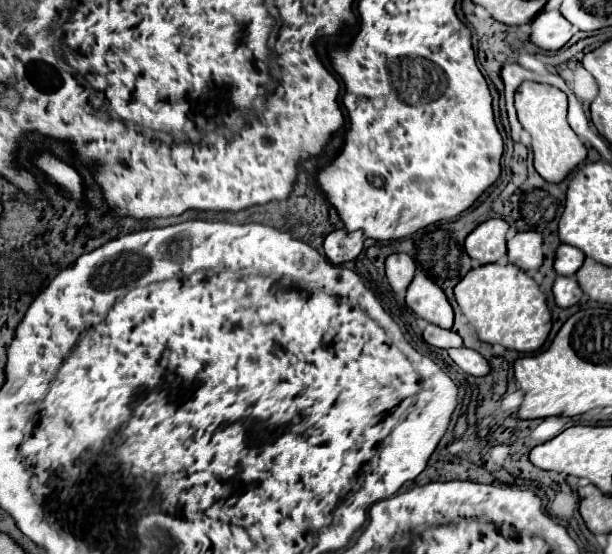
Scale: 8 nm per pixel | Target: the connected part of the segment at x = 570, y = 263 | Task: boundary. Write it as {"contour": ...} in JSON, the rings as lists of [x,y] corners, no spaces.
{"contour":[[[560,244],[558,250],[556,250],[556,260],[554,260],[554,270],[560,274],[560,276],[574,276],[582,262],[584,262],[584,252],[570,246],[570,244]]]}

